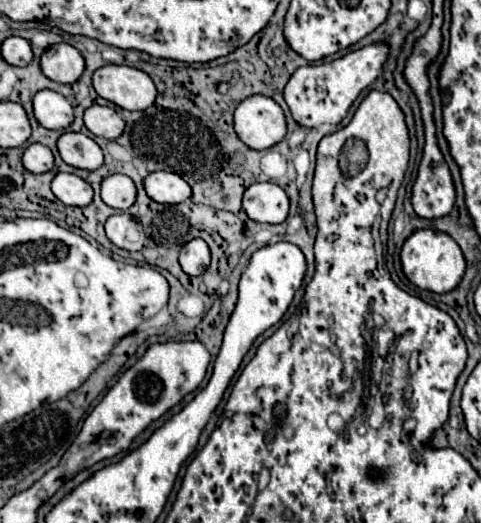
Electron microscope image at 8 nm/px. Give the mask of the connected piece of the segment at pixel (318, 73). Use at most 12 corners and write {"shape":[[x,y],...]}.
{"shape":[[390,45],[296,69],[284,89],[302,127],[338,125],[382,75]]}

